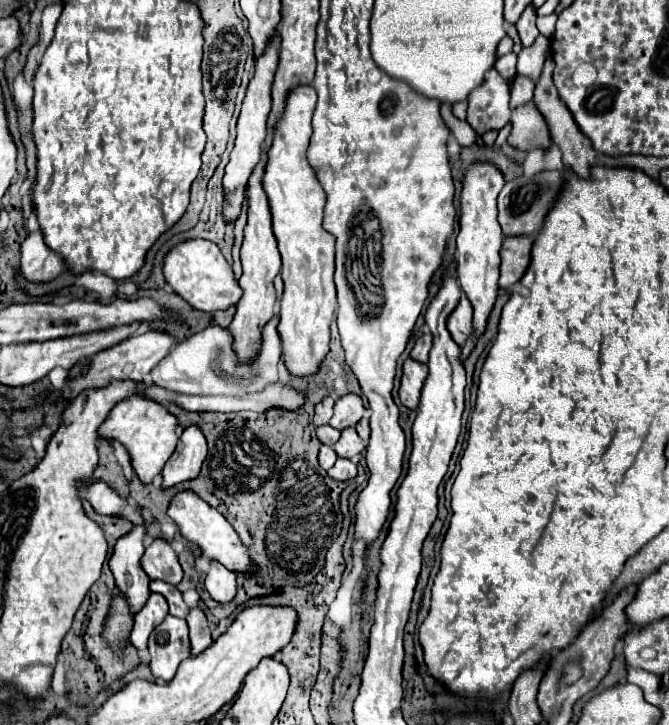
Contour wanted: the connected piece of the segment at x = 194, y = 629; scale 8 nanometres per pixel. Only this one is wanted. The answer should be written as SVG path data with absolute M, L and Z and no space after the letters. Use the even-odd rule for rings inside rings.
M199 606L189 608L187 624L189 624L189 636L191 636L191 654L197 656L213 642L207 618L205 618L205 614L203 614L203 610Z

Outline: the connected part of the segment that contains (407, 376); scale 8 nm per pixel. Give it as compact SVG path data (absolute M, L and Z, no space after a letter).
M407 358L403 364L403 376L401 376L401 388L399 388L399 398L401 404L415 410L419 406L421 398L421 388L425 384L425 378L429 374L427 364L421 364L413 358Z

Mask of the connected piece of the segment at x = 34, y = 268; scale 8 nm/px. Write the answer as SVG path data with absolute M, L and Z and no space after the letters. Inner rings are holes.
M41 232L29 234L27 240L21 244L19 270L25 280L39 284L51 282L63 272L63 268L63 260L55 256L55 252L49 252Z

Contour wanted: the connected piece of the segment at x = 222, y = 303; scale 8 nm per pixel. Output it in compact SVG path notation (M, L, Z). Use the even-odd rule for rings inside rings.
M187 240L173 248L167 258L165 258L165 280L167 284L183 298L187 300L193 308L203 310L203 312L215 312L215 310L227 310L229 306L237 306L241 300L241 286L237 284L231 266L219 252L217 244L209 240Z

